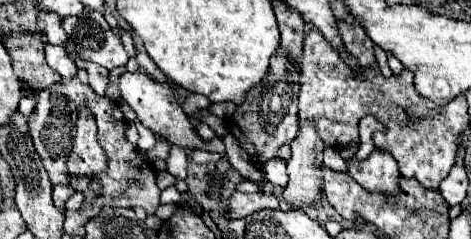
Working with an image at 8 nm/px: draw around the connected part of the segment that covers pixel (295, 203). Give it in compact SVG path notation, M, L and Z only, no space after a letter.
M300 121L298 137L292 141L292 157L288 161L290 181L282 193L292 209L310 207L322 193L322 149L324 143L312 121Z

